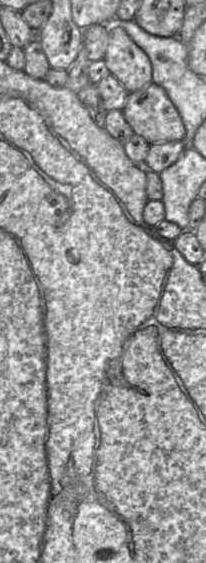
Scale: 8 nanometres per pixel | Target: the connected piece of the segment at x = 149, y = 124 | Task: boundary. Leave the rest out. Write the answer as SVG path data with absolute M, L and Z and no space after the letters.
M154 82L129 93L122 112L134 133L143 137L149 144L182 141L185 137L186 129L179 112L165 90Z

